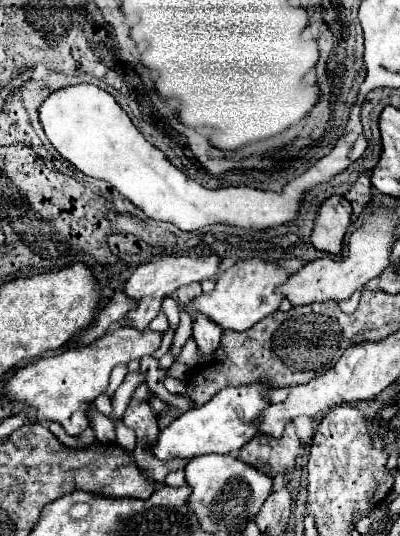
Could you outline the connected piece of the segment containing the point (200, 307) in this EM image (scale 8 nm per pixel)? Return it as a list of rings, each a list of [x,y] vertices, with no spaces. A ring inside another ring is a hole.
[[[262,258],[238,260],[216,280],[216,288],[210,294],[200,294],[196,300],[192,300],[192,318],[196,318],[198,314],[206,314],[224,330],[230,328],[236,332],[244,332],[252,328],[256,322],[260,322],[262,318],[278,310],[284,296],[274,292],[274,288],[286,282],[288,278],[290,272],[274,260],[262,260]]]

